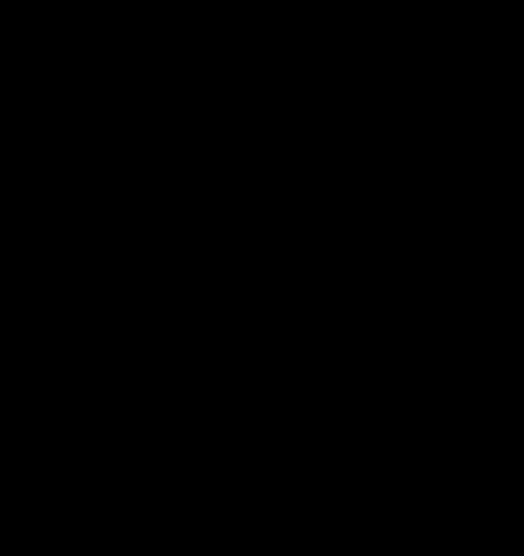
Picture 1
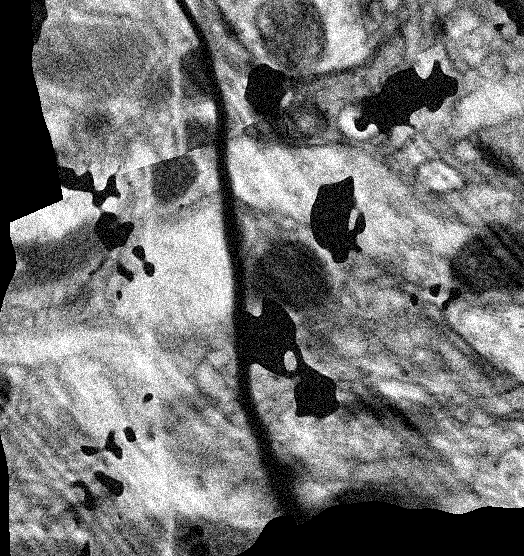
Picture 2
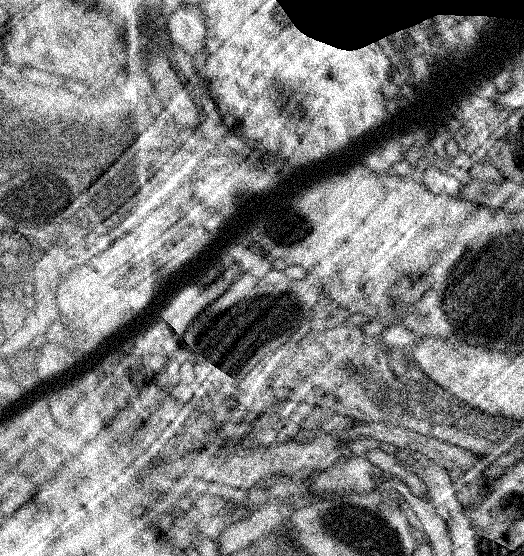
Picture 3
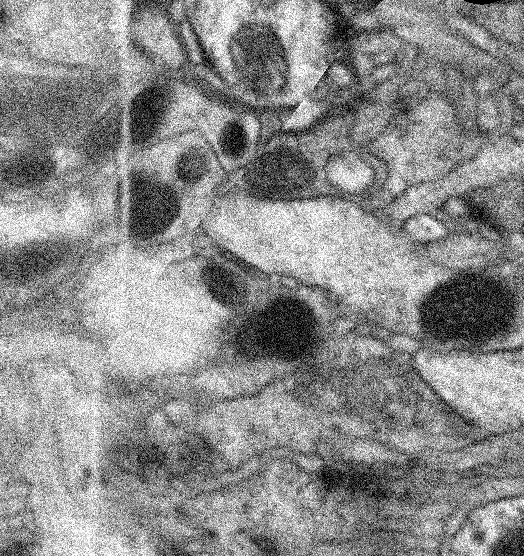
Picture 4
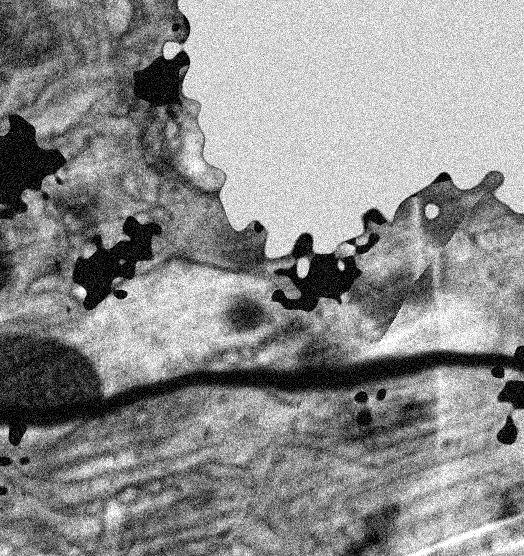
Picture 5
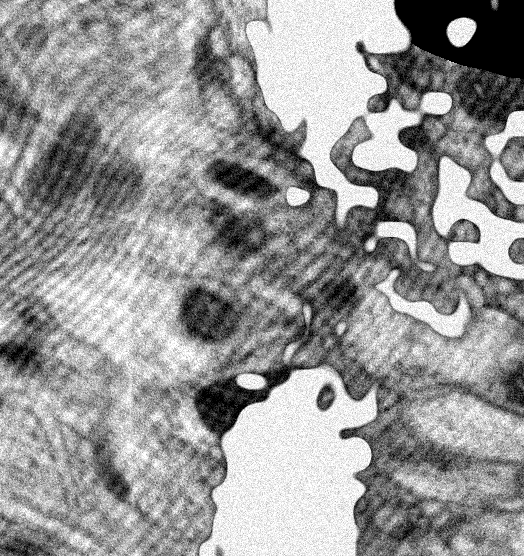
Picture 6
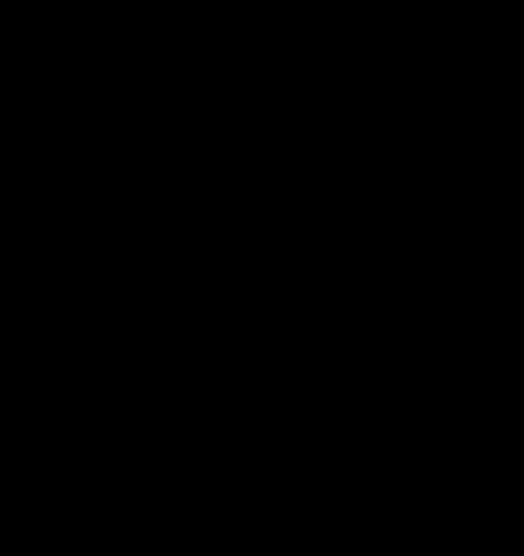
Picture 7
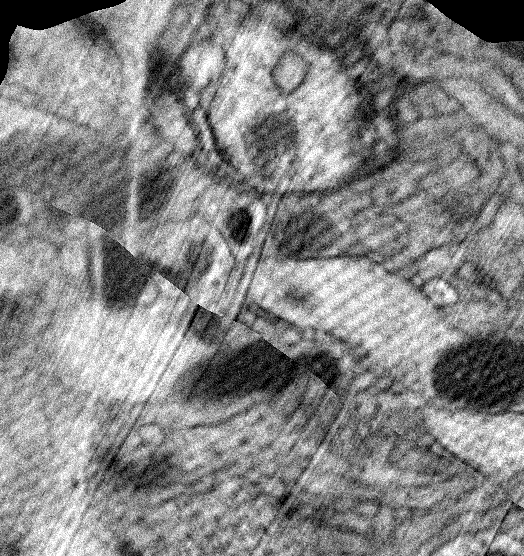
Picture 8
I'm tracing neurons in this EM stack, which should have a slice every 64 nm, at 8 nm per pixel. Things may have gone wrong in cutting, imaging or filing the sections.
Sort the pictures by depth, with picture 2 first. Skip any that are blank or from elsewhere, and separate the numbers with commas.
2, 4, 8, 5, 3, 6

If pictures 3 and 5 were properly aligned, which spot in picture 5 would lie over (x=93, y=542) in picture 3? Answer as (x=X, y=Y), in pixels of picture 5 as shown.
(x=450, y=551)

